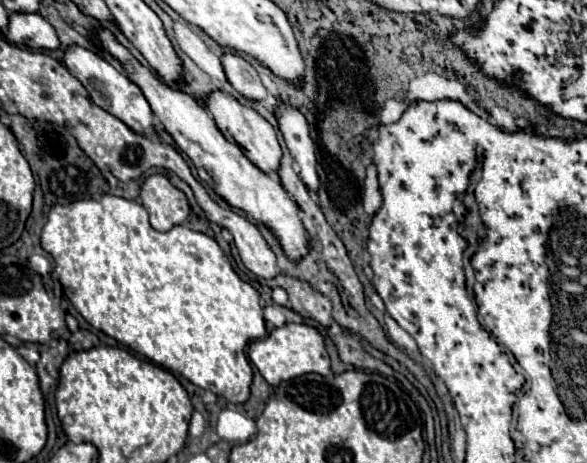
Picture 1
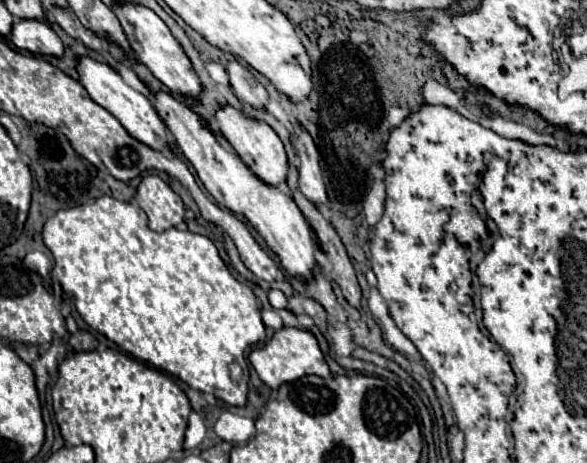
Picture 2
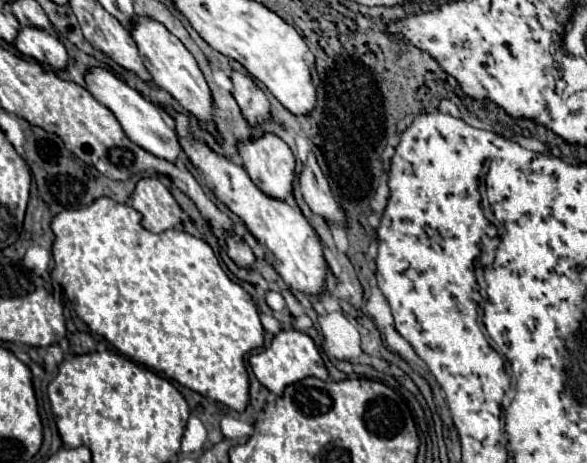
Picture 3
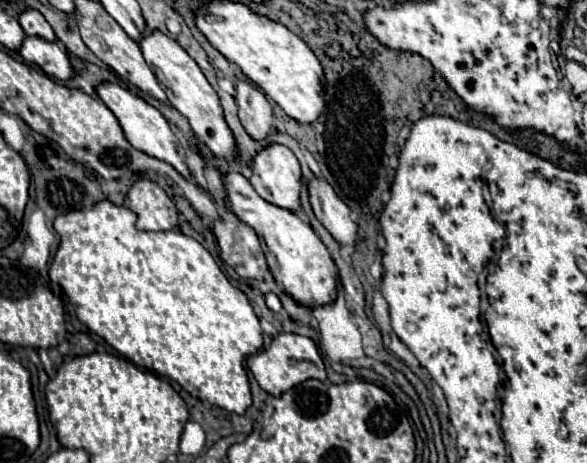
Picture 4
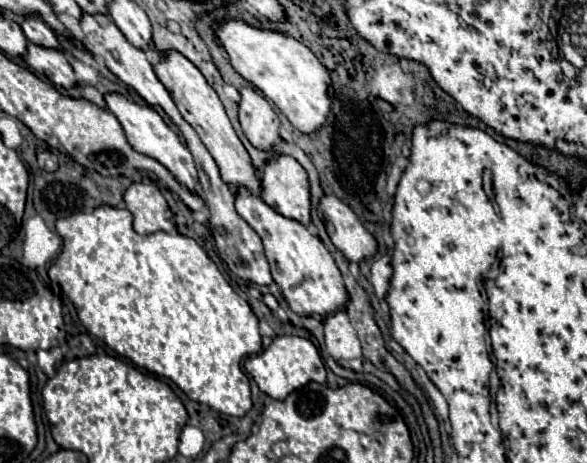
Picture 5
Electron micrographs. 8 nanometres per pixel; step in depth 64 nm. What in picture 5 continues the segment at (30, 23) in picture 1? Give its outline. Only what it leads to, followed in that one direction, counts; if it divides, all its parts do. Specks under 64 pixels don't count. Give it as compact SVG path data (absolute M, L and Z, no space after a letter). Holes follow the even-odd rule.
M28 42L24 60L36 74L46 76L56 88L70 88L76 84L74 70L70 68L62 50L44 48L34 42Z

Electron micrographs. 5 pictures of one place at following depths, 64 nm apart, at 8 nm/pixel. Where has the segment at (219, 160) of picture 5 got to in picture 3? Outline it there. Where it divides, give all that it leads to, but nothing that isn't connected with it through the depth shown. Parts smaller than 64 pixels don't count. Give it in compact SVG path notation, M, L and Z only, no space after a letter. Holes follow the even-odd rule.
M134 14L128 26L130 36L134 38L138 52L144 60L144 66L148 68L148 72L152 74L152 80L162 86L164 90L168 90L182 106L186 112L190 112L192 116L196 116L200 120L200 124L204 124L210 132L214 130L212 126L212 98L210 98L210 88L194 60L194 56L186 50L186 46L168 32L168 28L164 24L160 24L154 18L148 18L146 14L138 16Z

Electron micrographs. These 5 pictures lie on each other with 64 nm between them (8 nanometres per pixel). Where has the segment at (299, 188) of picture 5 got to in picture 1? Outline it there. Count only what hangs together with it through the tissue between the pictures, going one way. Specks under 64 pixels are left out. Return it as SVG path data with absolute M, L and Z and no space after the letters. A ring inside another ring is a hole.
M212 90L206 100L204 100L206 110L214 116L216 124L220 126L220 130L224 132L224 136L228 136L228 140L232 140L234 144L242 146L246 156L264 172L278 172L280 166L280 158L282 158L282 150L276 138L276 130L270 126L270 122L260 116L254 108L240 104L234 96L222 92L222 90Z

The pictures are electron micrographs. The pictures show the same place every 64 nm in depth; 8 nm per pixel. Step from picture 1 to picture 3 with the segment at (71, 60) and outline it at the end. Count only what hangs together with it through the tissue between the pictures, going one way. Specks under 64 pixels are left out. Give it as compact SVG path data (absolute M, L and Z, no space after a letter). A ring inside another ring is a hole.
M100 66L88 68L88 72L84 74L84 80L86 80L88 92L116 116L116 120L120 122L120 126L124 128L126 136L132 142L140 144L144 150L152 152L154 156L160 156L160 158L166 158L166 160L172 160L172 162L178 160L178 154L180 154L182 146L178 144L178 138L176 138L174 130L166 126L166 122L162 120L160 110L152 102L148 102L138 90L130 88L124 80L116 78L110 70L100 68Z

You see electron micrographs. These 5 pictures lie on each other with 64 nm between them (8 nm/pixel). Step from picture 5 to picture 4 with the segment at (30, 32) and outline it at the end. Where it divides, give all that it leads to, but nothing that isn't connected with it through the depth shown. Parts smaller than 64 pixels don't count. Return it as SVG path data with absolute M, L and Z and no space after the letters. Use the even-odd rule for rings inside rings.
M26 8L20 16L18 22L24 32L36 32L36 36L48 36L48 40L56 40L54 30L46 22L46 18L36 10L36 8Z

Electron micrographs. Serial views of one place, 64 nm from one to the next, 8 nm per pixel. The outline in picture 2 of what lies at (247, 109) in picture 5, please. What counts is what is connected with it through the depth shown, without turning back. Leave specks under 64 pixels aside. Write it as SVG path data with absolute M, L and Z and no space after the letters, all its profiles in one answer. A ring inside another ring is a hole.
M228 60L226 62L226 72L230 76L230 86L234 88L234 94L242 102L246 102L254 108L264 108L266 106L268 92L258 82L258 78L252 74L252 70L242 66L238 60Z

